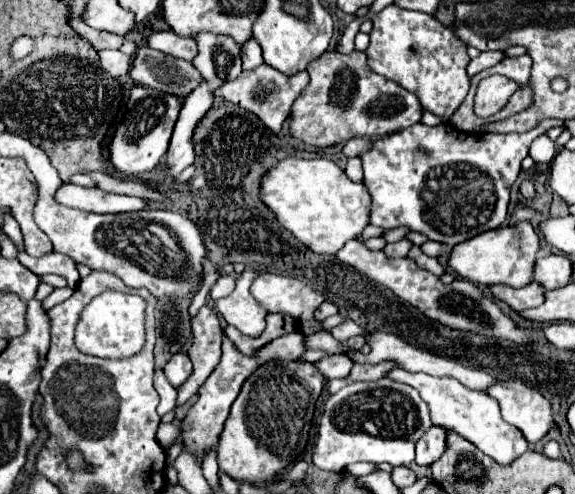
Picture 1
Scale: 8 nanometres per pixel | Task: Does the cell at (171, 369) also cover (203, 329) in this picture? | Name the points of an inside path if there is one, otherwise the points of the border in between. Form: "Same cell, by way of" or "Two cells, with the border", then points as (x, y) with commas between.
Two cells, with the border (175, 387), (181, 387), (181, 385), (191, 376), (193, 366), (192, 361), (190, 360), (190, 357), (187, 353)

